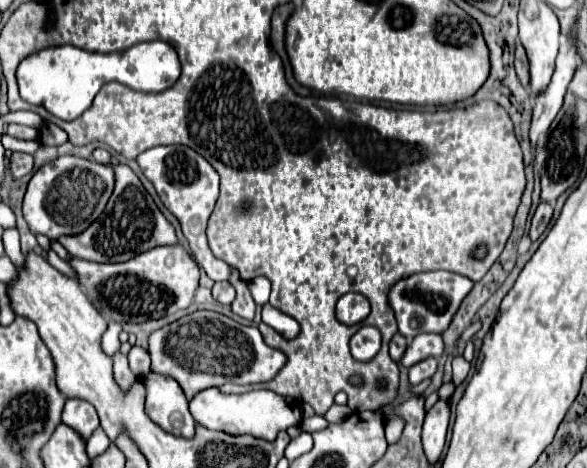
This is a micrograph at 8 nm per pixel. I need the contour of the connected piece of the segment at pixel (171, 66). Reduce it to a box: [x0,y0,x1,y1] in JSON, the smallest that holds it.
[17,40,181,120]

